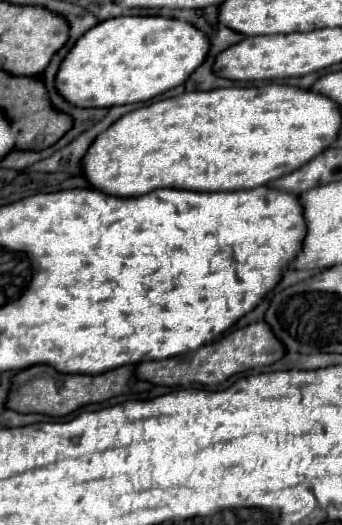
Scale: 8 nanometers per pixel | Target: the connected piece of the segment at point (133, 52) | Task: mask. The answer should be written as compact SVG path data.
M120 16L110 18L94 28L90 28L68 52L64 58L58 76L56 86L58 92L72 102L74 106L84 108L110 108L118 104L134 104L134 102L146 102L156 98L158 94L164 94L170 88L176 88L184 84L194 70L206 60L206 54L210 52L210 42L198 34L196 26L190 26L190 22L182 22L180 18L168 18L168 16Z

